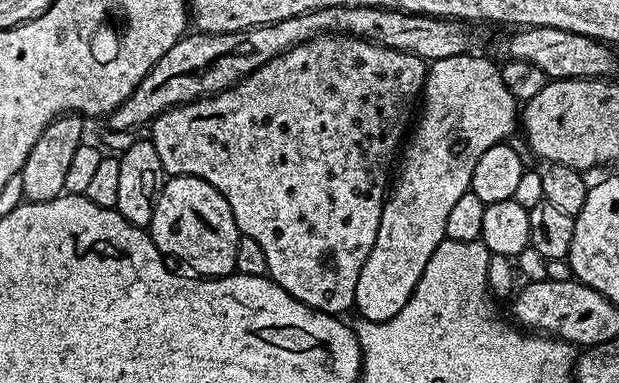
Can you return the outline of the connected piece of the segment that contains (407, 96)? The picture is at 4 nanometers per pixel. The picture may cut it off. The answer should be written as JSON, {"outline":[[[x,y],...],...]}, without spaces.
{"outline":[[[315,36],[312,40],[286,50],[281,56],[274,57],[225,92],[166,110],[152,121],[150,139],[154,150],[158,150],[158,158],[162,158],[162,166],[169,177],[197,176],[210,182],[214,190],[223,194],[241,233],[254,238],[254,242],[262,246],[262,254],[266,254],[268,276],[273,284],[282,286],[282,290],[286,290],[306,306],[317,308],[319,312],[344,314],[347,308],[351,309],[354,305],[354,286],[358,286],[358,274],[366,258],[370,258],[370,250],[374,250],[374,238],[378,238],[378,222],[382,222],[384,201],[390,188],[388,171],[391,168],[393,171],[398,149],[405,139],[406,129],[409,127],[408,115],[411,112],[413,115],[421,99],[425,75],[426,61],[409,52],[399,52],[381,44],[372,44],[369,40],[360,40],[356,36]]]}

